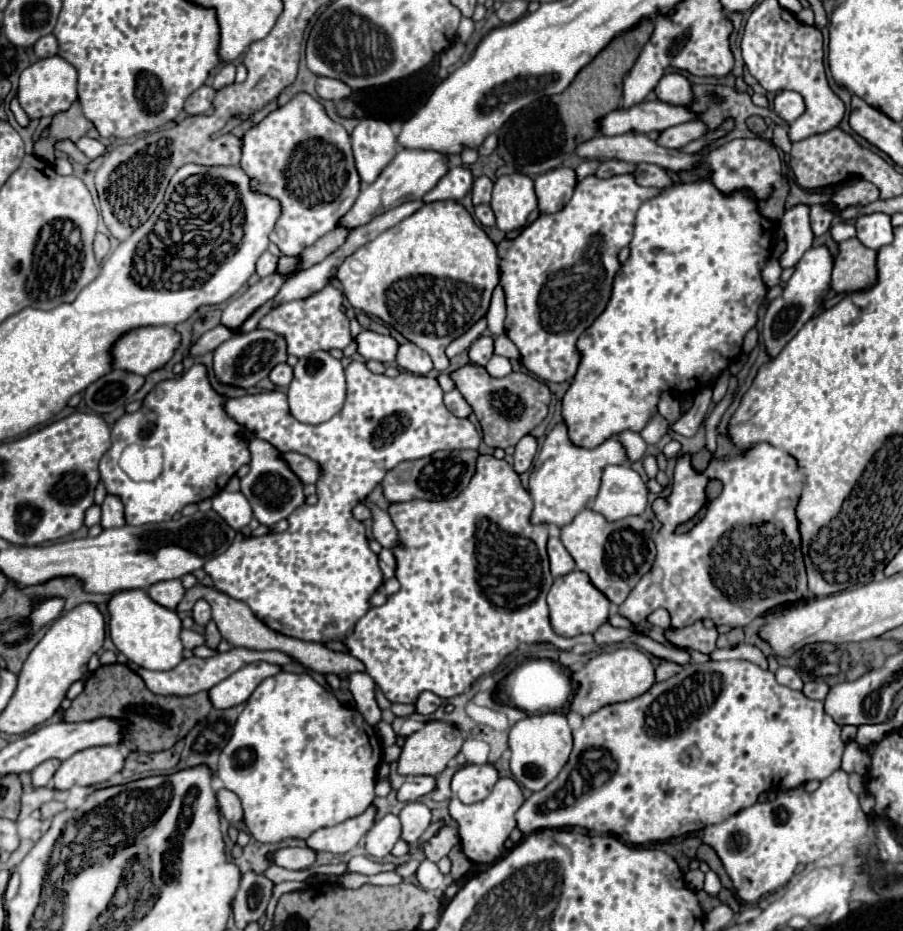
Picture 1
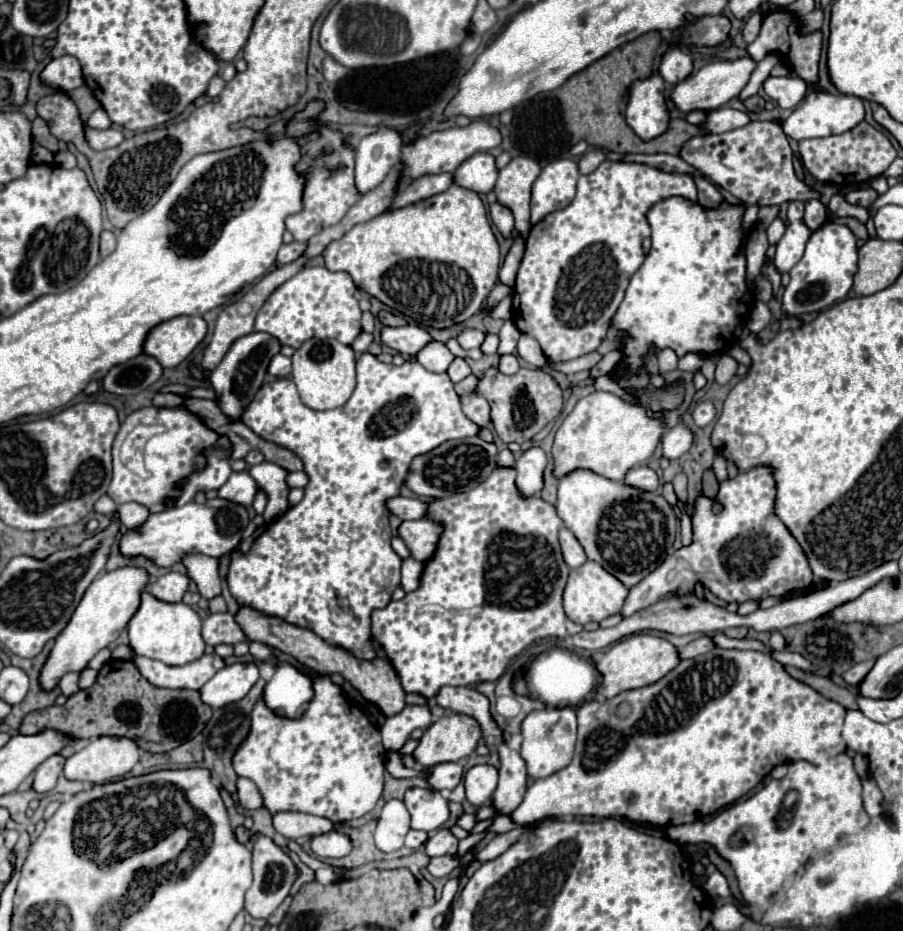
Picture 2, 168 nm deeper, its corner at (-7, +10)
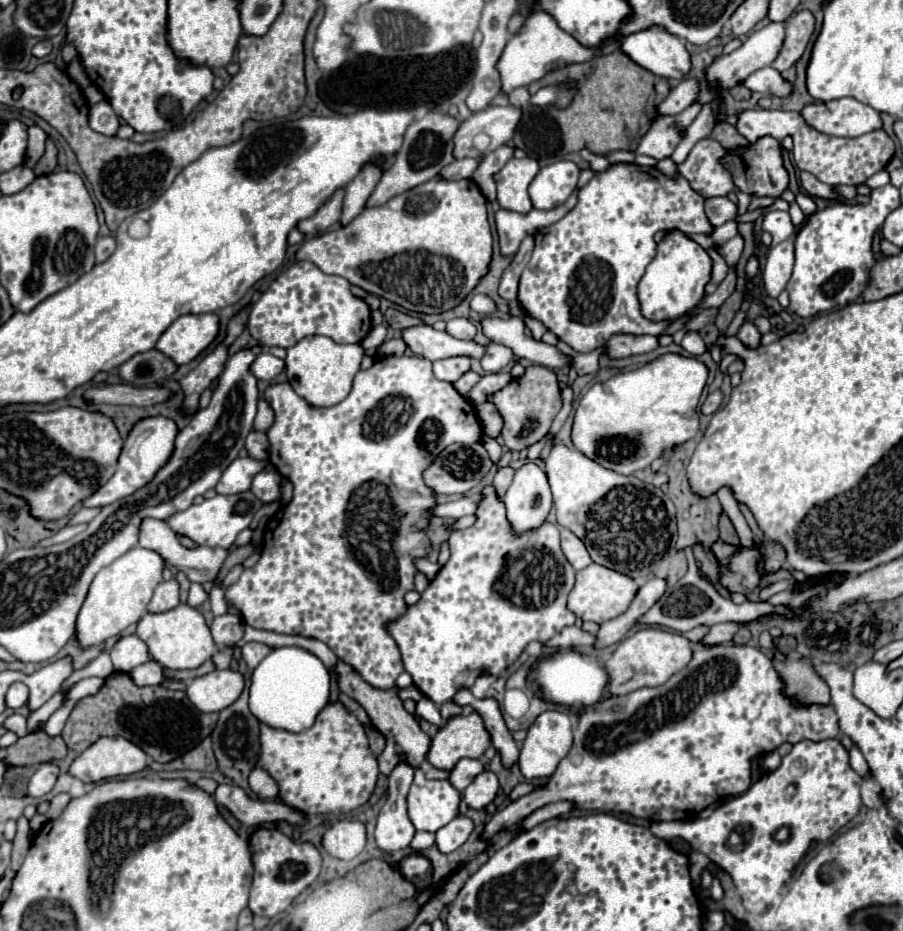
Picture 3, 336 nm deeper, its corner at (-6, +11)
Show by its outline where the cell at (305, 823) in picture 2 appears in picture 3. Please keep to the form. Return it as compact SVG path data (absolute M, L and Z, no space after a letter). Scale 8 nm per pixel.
M219 784L213 792L213 798L217 804L223 804L239 822L247 826L291 820L291 816L293 824L305 822L305 816L301 812L295 812L289 806L283 806L275 800L249 798L249 794L235 784Z

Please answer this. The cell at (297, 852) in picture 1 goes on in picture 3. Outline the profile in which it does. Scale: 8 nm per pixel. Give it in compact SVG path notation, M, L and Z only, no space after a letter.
M337 820L323 836L323 848L339 860L353 860L365 844L367 830L361 820Z

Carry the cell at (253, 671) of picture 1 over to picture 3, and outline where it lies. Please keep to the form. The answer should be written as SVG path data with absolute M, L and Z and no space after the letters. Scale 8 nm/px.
M213 670L205 676L195 678L189 688L189 700L201 712L221 712L225 706L231 706L245 688L241 672L233 670Z

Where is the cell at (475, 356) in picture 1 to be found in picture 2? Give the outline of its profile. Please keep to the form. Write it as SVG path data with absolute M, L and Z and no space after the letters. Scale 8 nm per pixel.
M468 329L464 333L458 335L458 343L462 349L474 349L474 347L480 347L484 343L484 337L486 333L484 331L478 331L478 329Z

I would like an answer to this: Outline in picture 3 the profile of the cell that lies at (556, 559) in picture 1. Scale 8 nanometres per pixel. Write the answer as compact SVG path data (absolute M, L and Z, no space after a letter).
M561 528L561 548L575 570L583 570L585 566L589 566L593 562L585 544L567 528Z

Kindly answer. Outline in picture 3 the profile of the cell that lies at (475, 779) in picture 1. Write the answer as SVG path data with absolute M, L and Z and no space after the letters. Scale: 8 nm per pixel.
M485 770L483 774L479 774L465 790L463 790L463 798L467 802L469 808L473 810L483 810L487 804L491 804L497 796L499 790L499 780L493 772Z

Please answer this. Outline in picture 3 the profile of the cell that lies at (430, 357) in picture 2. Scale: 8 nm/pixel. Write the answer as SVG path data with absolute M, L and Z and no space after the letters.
M457 356L457 358L445 358L445 360L437 360L433 362L433 372L439 380L445 380L445 382L455 382L457 378L461 378L467 370L469 370L469 358L463 358L463 356Z

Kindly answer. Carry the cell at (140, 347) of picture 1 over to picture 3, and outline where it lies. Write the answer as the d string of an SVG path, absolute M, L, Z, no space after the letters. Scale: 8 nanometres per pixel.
M187 314L179 316L159 338L157 350L173 358L177 364L187 364L197 358L219 334L219 316Z

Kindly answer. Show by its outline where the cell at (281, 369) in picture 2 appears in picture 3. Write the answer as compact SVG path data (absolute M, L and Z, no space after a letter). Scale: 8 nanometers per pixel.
M261 352L253 364L249 366L251 374L257 378L257 380L273 380L277 374L281 374L285 368L285 362L275 358L273 354L269 352Z

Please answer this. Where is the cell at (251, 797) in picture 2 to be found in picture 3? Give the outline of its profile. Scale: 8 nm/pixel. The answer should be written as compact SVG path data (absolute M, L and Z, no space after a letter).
M255 768L253 772L251 772L251 776L249 776L249 786L251 786L251 790L259 796L259 798L263 798L263 800L273 800L273 798L277 798L277 794L279 794L279 786L277 786L277 782L271 778L271 774L267 772L267 770L263 770L263 768Z

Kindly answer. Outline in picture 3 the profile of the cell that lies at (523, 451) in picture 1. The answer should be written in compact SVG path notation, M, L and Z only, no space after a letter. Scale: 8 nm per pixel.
M535 462L521 466L515 472L503 504L515 534L525 534L527 530L543 526L553 506L545 472Z

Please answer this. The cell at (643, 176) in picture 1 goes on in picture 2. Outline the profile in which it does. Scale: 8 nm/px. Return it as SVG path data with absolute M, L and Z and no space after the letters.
M692 175L692 179L694 179L696 187L698 187L698 203L700 205L704 205L704 207L716 207L720 201L724 201L722 195L718 193L718 189L708 179L704 179L700 175Z

